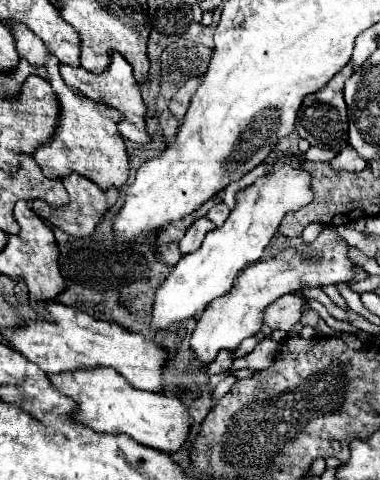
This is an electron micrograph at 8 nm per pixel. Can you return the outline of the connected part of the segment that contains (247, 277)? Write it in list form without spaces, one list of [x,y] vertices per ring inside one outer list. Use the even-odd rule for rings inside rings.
[[[323,228],[323,232],[317,236],[313,244],[309,244],[309,252],[315,252],[321,256],[319,262],[303,260],[295,248],[285,248],[277,258],[269,258],[263,262],[255,262],[253,266],[247,266],[235,286],[221,298],[215,298],[211,306],[201,314],[197,320],[197,328],[191,334],[191,352],[193,360],[197,360],[201,366],[207,366],[215,360],[215,356],[221,350],[233,352],[245,338],[255,336],[263,322],[263,310],[281,298],[283,294],[289,294],[293,290],[303,290],[303,286],[325,286],[325,284],[337,284],[337,282],[349,282],[353,278],[353,262],[347,262],[347,244],[337,234],[335,228]]]

